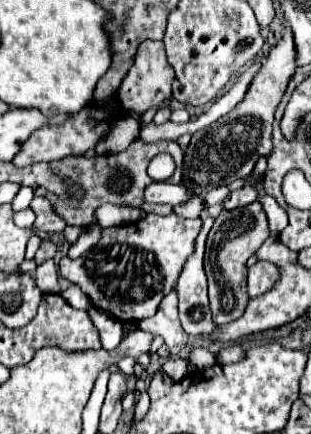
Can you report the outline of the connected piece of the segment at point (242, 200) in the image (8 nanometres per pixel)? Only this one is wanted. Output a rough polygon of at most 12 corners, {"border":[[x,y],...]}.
{"border":[[235,190],[225,198],[225,210],[257,200],[257,190]]}

